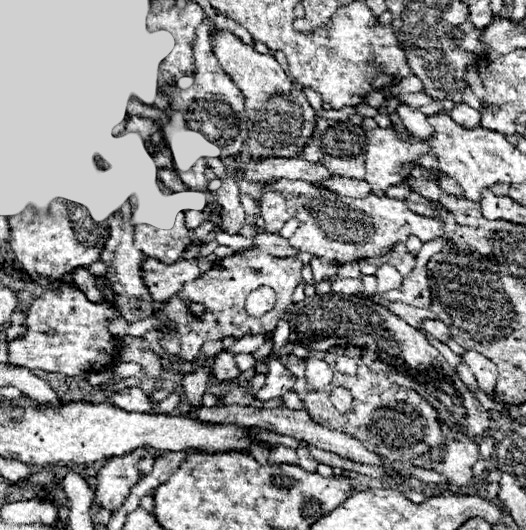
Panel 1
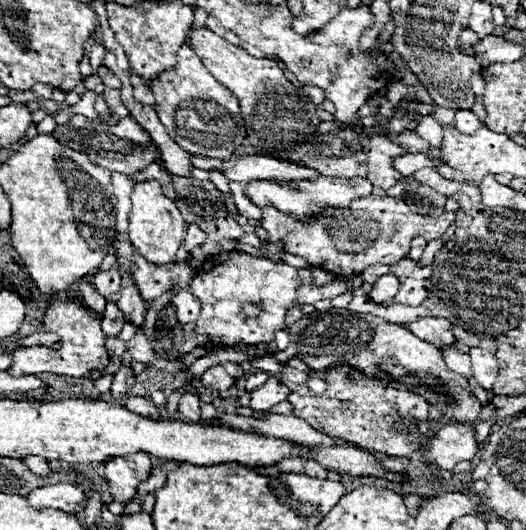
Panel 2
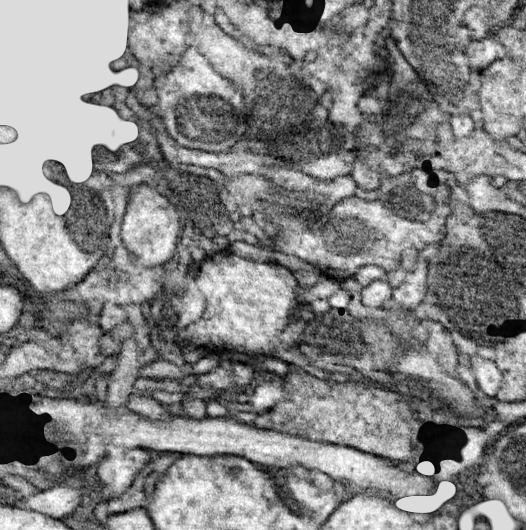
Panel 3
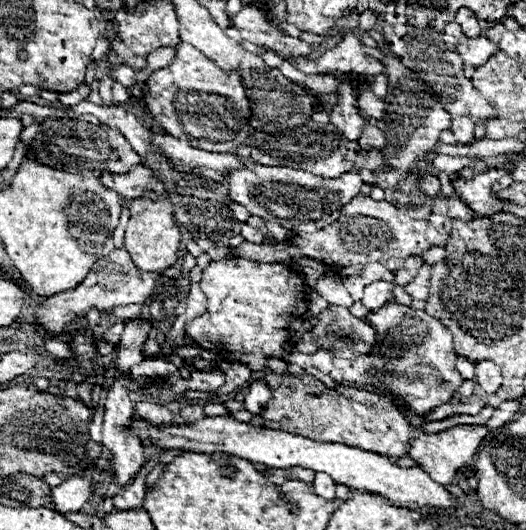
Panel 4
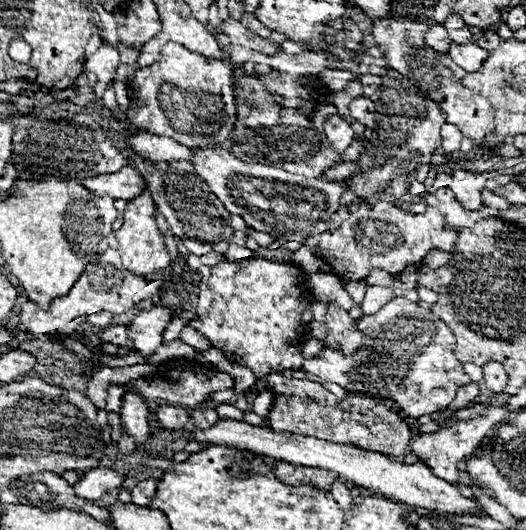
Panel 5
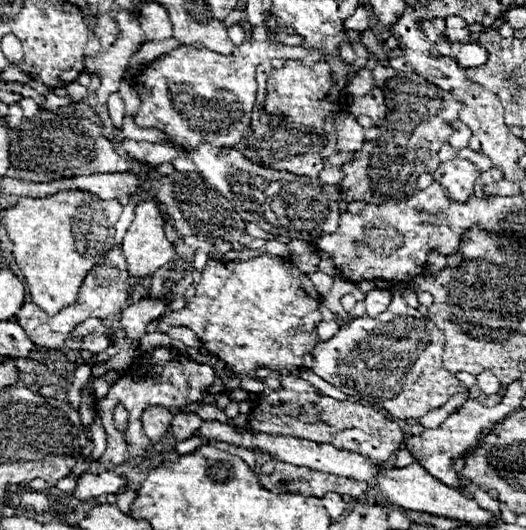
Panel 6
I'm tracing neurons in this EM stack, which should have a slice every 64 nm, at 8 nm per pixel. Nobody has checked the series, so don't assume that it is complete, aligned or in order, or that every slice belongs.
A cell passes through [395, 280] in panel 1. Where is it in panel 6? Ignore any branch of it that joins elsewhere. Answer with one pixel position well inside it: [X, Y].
[378, 302]

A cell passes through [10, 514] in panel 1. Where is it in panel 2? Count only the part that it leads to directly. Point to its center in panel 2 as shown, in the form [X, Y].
[66, 498]

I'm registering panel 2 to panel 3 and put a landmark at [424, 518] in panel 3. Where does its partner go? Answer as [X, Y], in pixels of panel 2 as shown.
[418, 513]

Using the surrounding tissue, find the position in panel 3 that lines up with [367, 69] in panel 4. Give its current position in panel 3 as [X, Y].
[373, 66]

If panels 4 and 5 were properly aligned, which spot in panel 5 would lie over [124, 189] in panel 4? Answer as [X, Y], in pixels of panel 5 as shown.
[115, 188]

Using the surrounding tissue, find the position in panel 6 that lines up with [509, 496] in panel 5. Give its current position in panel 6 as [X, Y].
[506, 497]

